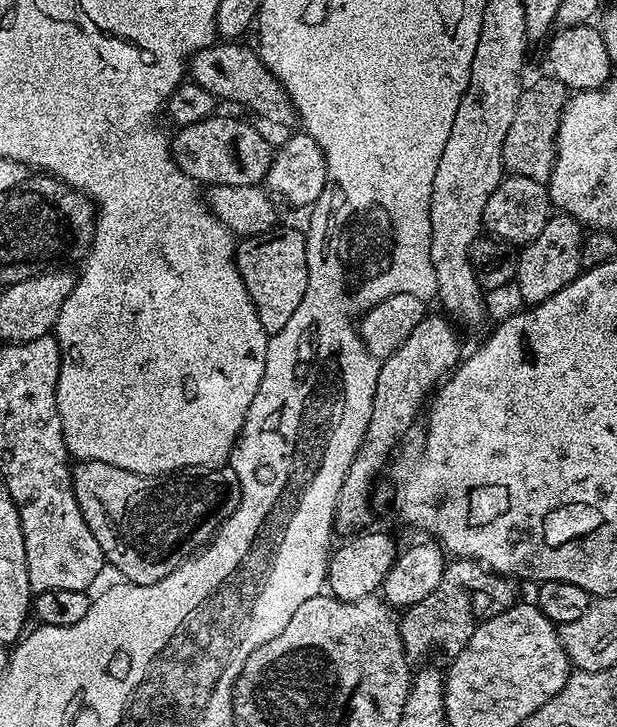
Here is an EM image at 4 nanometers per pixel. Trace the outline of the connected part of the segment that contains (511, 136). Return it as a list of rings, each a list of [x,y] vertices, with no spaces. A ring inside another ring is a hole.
[[[546,78],[536,80],[532,85],[525,87],[518,98],[518,110],[514,110],[514,122],[510,122],[510,131],[506,133],[506,142],[502,142],[502,158],[504,159],[505,173],[514,176],[525,176],[535,180],[547,181],[548,175],[556,161],[556,135],[564,107],[568,105],[570,89],[560,80]]]

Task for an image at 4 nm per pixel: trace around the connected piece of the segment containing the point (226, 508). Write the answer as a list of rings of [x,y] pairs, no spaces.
[[[82,460],[72,468],[72,489],[90,534],[98,538],[105,561],[111,567],[113,564],[130,584],[153,584],[166,578],[216,535],[224,517],[240,503],[240,483],[231,466],[182,468],[165,476],[143,476],[106,462]]]

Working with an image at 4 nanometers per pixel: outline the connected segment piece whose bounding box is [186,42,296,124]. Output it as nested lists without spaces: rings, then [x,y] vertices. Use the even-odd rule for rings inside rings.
[[[218,42],[190,56],[186,70],[189,79],[201,85],[207,95],[218,96],[246,106],[260,117],[276,124],[295,123],[295,108],[285,88],[261,61],[259,53],[240,42]]]

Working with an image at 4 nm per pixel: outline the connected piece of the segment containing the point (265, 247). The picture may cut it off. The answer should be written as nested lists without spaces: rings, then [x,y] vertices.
[[[280,228],[260,232],[256,236],[243,237],[235,245],[236,269],[258,310],[258,318],[269,336],[276,336],[298,310],[302,294],[306,294],[308,271],[306,270],[305,233],[296,228]]]

